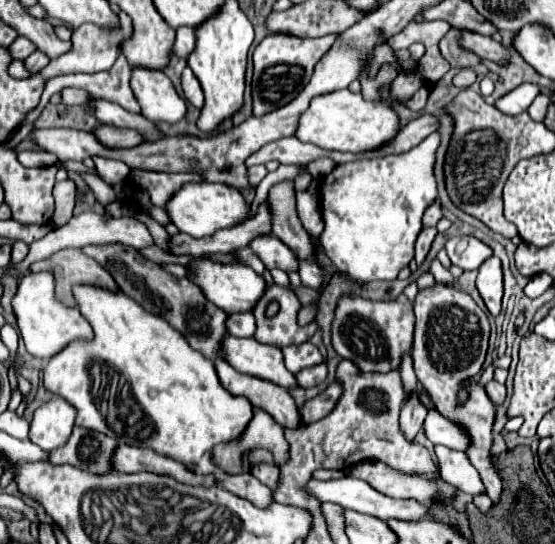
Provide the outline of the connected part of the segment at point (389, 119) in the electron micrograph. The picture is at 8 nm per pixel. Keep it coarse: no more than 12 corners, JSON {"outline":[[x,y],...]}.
{"outline":[[316,96],[296,138],[364,154],[400,132],[384,100]]}

